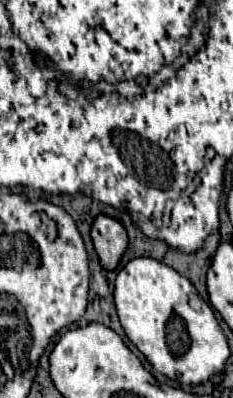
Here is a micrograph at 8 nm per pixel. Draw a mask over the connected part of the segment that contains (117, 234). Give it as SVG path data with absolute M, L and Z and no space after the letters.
M98 215L90 229L96 253L104 269L114 269L128 247L128 235L124 225L108 215Z

